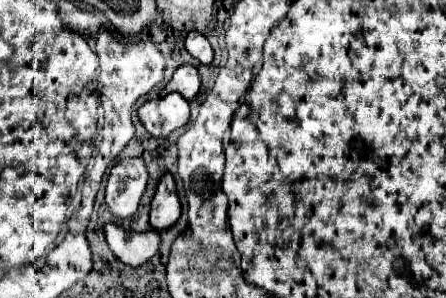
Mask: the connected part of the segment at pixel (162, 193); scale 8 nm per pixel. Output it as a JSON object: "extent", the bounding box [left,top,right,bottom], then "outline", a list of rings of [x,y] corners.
{"extent":[149,173,181,231],"outline":[[[165,173],[155,189],[155,195],[151,199],[151,213],[149,213],[149,225],[155,231],[169,229],[177,223],[181,215],[181,203],[175,191],[175,181],[171,173]]]}

